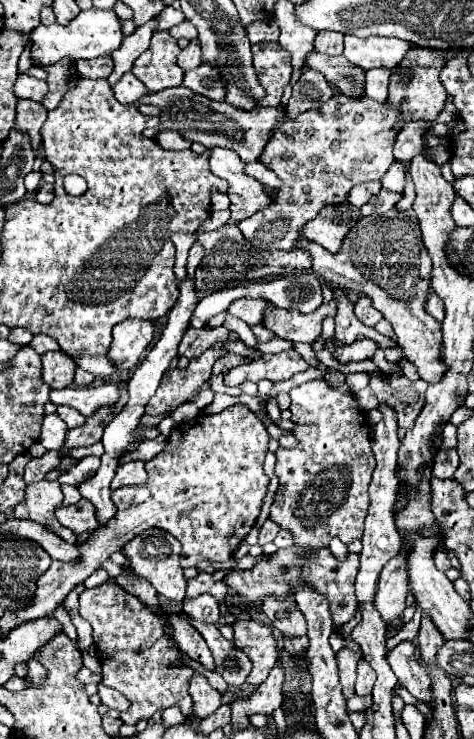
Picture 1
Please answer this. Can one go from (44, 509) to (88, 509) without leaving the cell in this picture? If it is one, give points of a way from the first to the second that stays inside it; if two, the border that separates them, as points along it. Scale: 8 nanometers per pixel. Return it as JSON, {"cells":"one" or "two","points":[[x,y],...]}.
{"cells":"two","points":[[62,505],[58,506],[58,509],[55,511],[56,518],[62,526],[69,528],[78,538]]}

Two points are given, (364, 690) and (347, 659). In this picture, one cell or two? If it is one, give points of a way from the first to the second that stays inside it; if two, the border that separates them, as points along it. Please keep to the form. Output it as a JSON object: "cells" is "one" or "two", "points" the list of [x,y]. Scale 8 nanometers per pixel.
{"cells":"two","points":[[357,695],[355,691],[355,681],[357,680],[357,661],[361,657],[363,657]]}

